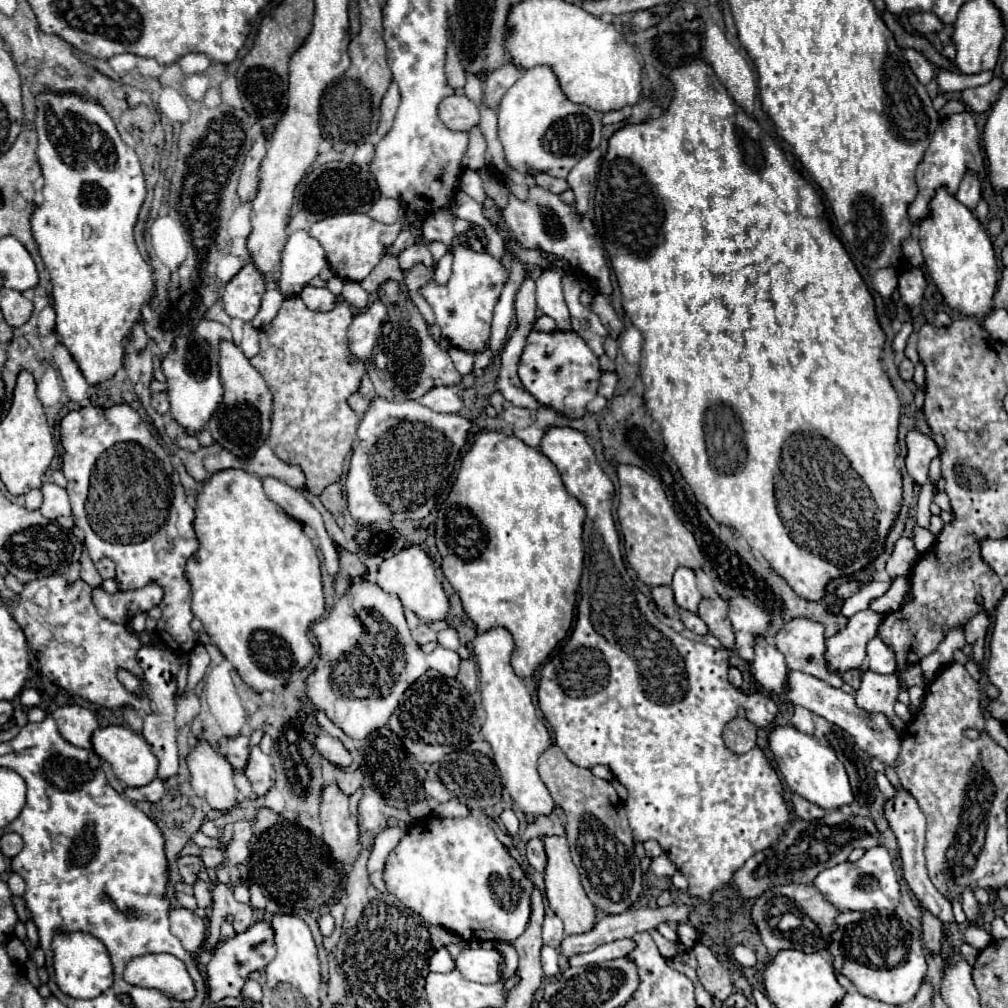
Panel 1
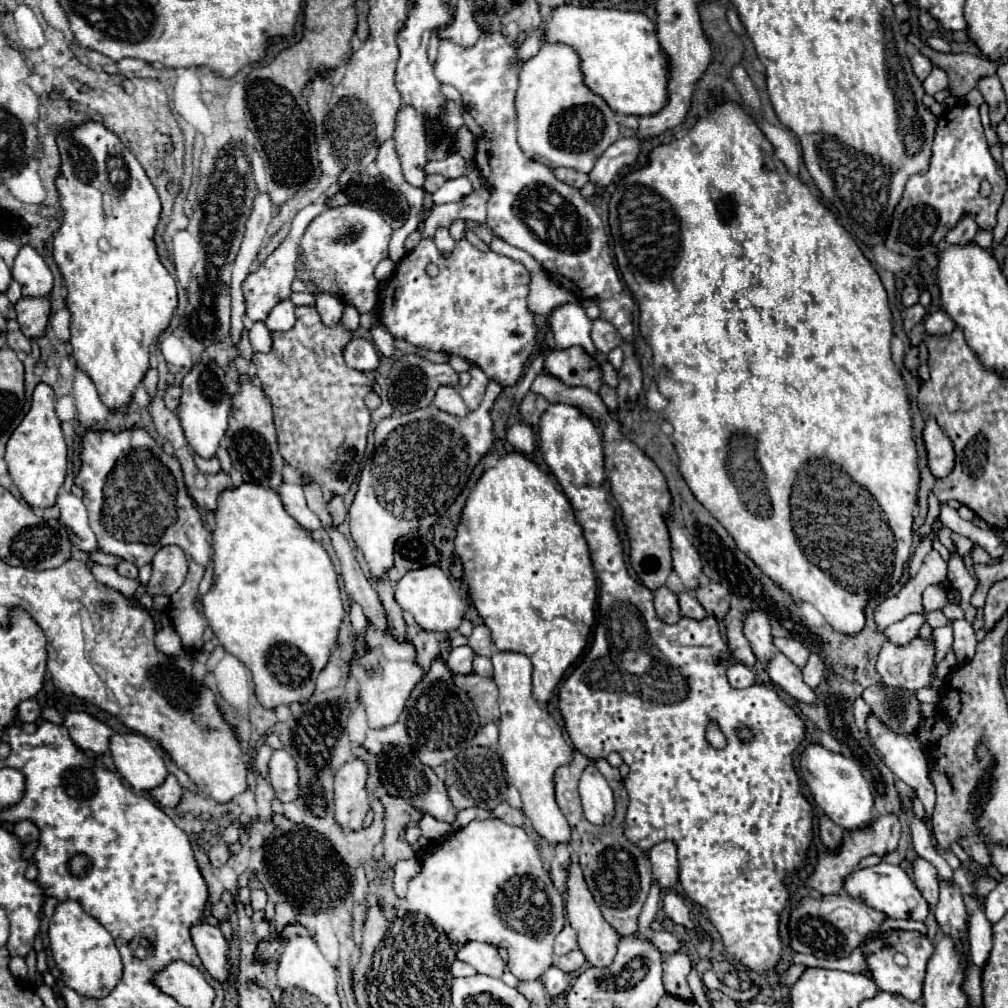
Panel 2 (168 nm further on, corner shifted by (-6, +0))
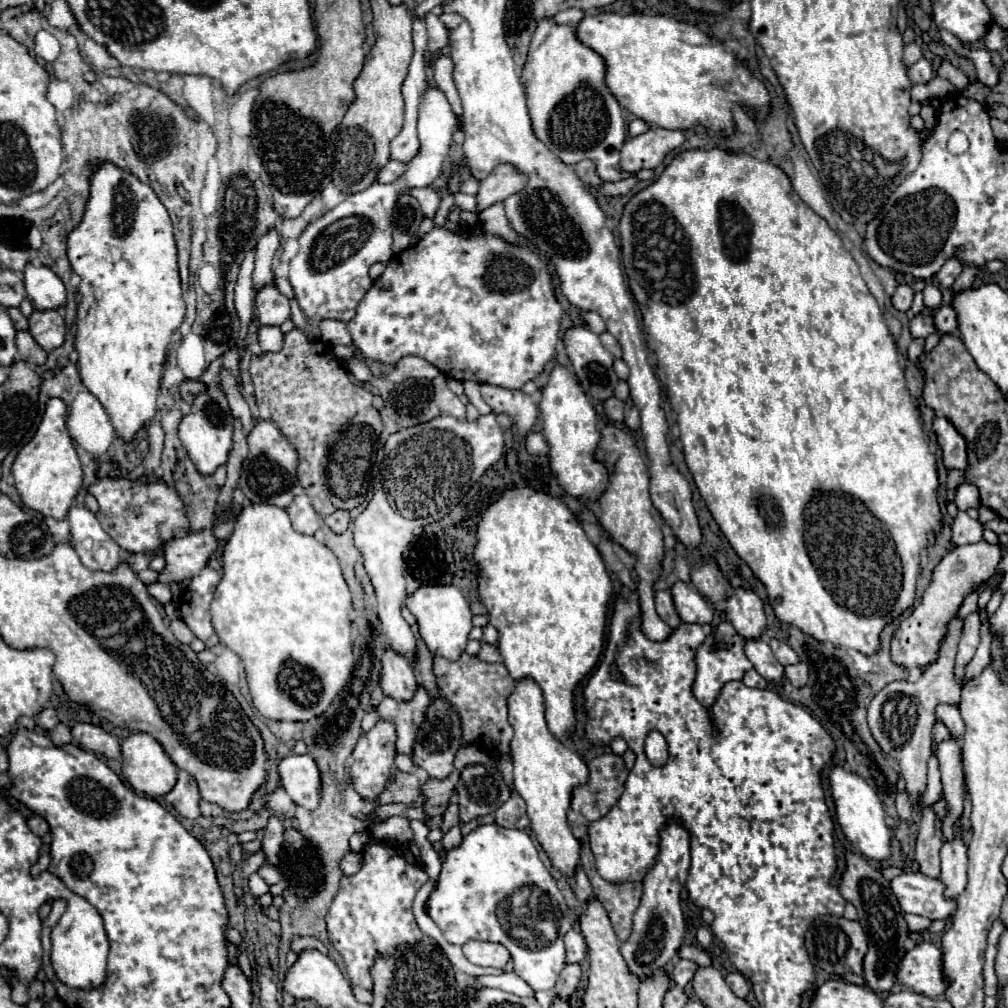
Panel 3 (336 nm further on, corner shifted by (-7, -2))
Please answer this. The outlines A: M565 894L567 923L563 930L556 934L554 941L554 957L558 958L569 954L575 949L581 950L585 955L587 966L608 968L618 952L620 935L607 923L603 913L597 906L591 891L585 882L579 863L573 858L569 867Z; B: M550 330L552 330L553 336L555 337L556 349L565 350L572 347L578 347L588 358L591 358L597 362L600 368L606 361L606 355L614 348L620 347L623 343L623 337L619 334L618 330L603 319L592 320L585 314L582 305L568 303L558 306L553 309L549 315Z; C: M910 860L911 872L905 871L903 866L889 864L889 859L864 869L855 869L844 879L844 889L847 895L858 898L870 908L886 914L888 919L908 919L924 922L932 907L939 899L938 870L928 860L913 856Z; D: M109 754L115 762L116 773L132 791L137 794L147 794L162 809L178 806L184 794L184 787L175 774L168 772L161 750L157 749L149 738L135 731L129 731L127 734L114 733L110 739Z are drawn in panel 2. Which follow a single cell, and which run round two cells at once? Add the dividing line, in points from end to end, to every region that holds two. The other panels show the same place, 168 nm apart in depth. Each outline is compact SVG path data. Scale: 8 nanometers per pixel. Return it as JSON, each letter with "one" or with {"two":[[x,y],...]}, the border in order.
{"A":{"two":[[567,921],[576,931],[578,948]]},"B":{"two":[[593,320],[590,338],[594,347],[605,355]]},"C":{"two":[[911,872],[910,876],[914,884],[931,907]]},"D":{"two":[[169,772],[159,785],[146,793]]}}

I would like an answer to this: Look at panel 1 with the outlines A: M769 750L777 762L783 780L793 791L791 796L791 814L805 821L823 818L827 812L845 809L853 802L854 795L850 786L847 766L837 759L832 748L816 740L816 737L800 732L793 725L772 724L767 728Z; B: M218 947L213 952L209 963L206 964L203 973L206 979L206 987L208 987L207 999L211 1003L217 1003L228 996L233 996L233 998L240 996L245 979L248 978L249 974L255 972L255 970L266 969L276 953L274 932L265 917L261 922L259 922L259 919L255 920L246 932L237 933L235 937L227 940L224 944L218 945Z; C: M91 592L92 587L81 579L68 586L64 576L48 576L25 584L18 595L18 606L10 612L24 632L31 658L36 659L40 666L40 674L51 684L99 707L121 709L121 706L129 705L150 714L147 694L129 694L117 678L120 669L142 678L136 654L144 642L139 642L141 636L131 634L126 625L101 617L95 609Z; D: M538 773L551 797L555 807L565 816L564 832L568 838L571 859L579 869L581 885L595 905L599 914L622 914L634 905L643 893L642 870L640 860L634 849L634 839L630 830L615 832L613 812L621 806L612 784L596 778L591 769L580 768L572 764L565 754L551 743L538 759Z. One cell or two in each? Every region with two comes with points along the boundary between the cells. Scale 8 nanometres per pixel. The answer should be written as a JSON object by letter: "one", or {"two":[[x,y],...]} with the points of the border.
{"A":{"two":[[793,793],[798,793],[827,811]]},"B":"one","C":"one","D":"one"}

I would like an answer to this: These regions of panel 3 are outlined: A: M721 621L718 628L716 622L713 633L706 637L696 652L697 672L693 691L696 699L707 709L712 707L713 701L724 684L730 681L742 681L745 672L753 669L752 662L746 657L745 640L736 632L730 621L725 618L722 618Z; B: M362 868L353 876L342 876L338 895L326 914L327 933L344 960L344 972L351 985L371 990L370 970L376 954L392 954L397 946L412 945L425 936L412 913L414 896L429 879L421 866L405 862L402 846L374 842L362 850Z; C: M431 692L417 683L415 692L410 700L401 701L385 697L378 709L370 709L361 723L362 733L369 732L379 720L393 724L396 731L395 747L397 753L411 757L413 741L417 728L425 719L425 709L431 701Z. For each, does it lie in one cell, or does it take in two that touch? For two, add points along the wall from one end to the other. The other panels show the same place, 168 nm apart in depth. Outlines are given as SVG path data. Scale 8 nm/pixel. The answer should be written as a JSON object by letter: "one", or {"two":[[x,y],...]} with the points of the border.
{"A":"one","B":"one","C":"one"}

